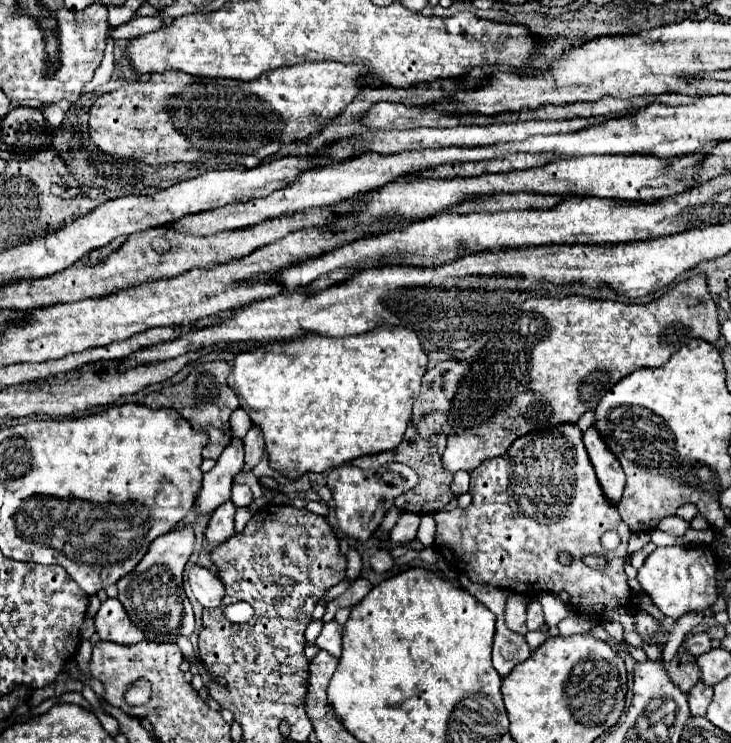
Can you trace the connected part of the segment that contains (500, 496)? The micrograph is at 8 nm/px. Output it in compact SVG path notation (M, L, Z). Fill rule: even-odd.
M557 425L553 429L543 429L537 433L527 433L519 437L505 457L493 457L493 461L485 461L471 473L471 489L473 501L465 509L439 511L435 515L435 549L439 555L451 563L455 569L463 569L473 583L485 583L499 587L509 593L519 593L535 599L545 593L571 593L571 607L583 615L601 615L605 609L629 607L635 613L637 633L645 643L651 643L657 633L661 633L661 623L637 609L631 603L631 589L627 585L627 575L623 571L623 559L627 553L627 541L631 537L629 527L617 517L617 507L605 503L601 497L601 489L597 485L597 475L589 465L589 457L583 445L583 433L577 425ZM605 531L615 531L621 537L617 549L607 551L601 545L601 535ZM561 549L571 551L573 561L569 567L557 561ZM599 553L605 555L609 565L605 571L593 571L583 563L585 555Z

